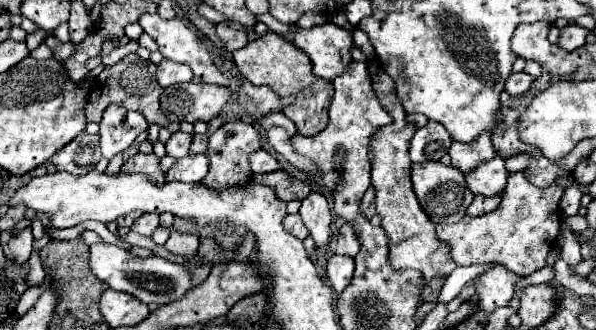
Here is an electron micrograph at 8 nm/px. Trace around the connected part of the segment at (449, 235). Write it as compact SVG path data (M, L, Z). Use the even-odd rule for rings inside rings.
M522 171L510 173L500 207L482 217L464 217L458 223L436 225L436 237L450 247L456 265L502 263L510 271L526 277L546 265L546 257L560 233L560 197L564 187L552 183L546 189L534 187Z

